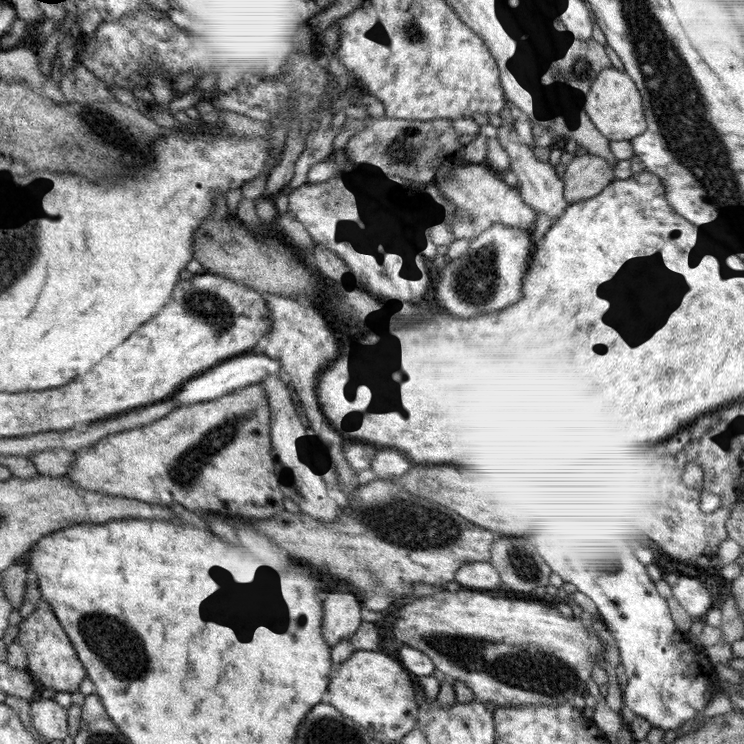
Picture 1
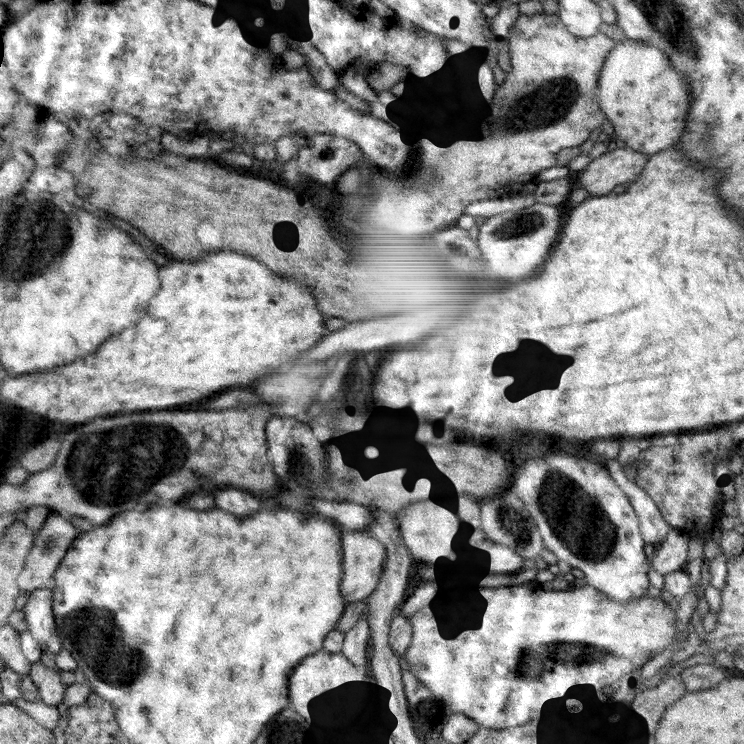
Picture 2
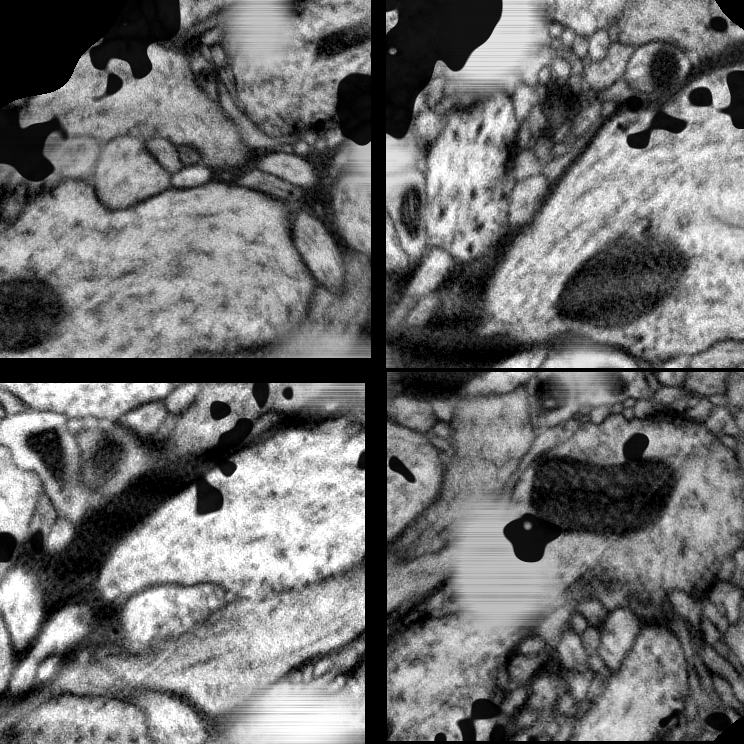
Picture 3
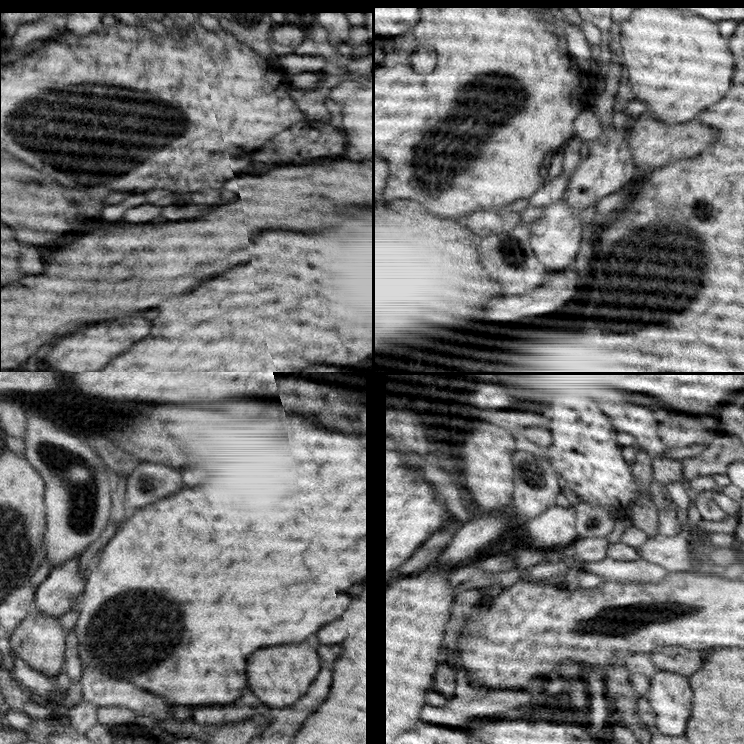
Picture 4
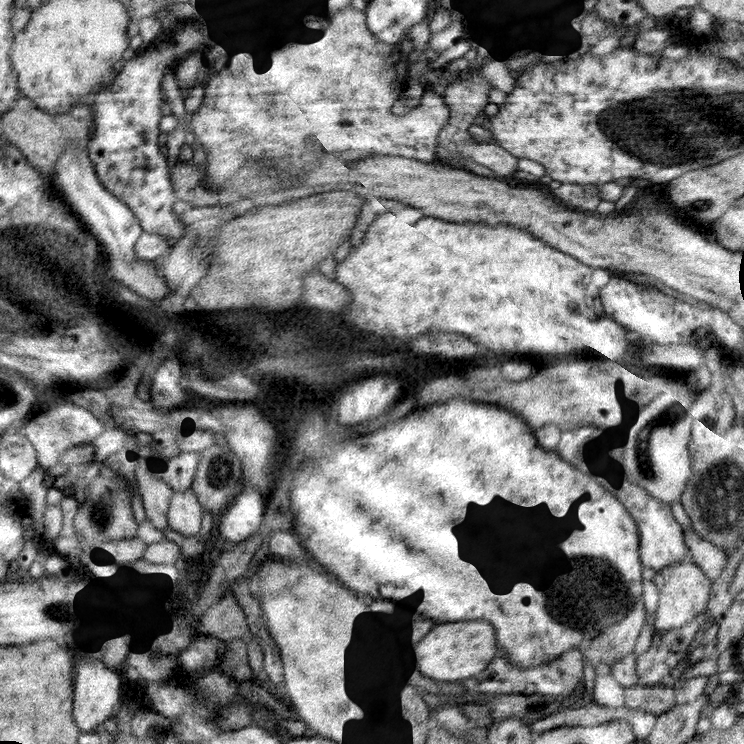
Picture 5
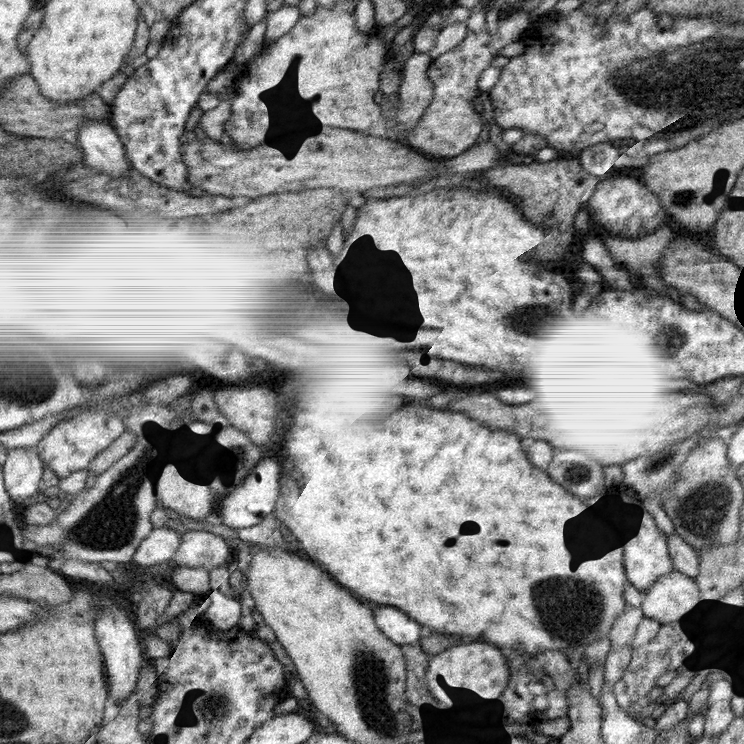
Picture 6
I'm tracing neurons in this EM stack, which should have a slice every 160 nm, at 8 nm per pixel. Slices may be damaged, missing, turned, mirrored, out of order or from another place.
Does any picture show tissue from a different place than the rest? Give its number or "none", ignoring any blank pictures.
none

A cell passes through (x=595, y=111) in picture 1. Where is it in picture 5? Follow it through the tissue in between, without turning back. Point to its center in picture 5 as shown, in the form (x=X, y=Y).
(x=70, y=44)

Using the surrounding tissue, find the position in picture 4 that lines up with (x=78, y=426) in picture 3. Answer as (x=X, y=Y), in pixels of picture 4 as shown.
(x=108, y=522)

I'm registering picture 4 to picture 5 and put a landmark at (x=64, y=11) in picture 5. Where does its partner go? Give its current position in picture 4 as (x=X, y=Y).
(x=685, y=12)

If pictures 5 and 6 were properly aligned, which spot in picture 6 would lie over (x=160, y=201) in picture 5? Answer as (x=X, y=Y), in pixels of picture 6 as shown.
(x=193, y=190)

